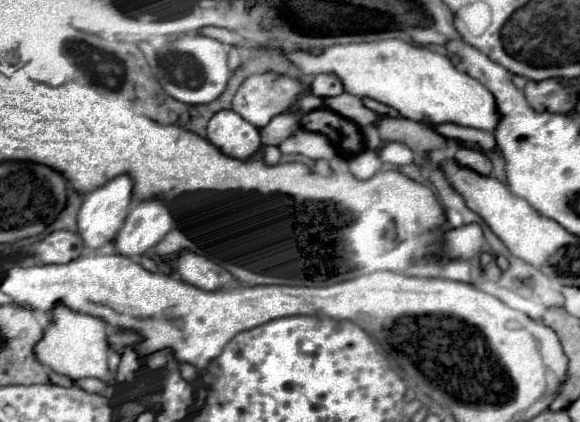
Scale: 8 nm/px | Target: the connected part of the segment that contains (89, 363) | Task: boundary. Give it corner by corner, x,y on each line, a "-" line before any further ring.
56,304
52,308
50,326
36,342
34,354
40,364
48,366
56,374
68,376
70,380
98,378
108,386
116,384
116,376
108,368
108,324
96,316
70,312
70,308
66,308
64,304

